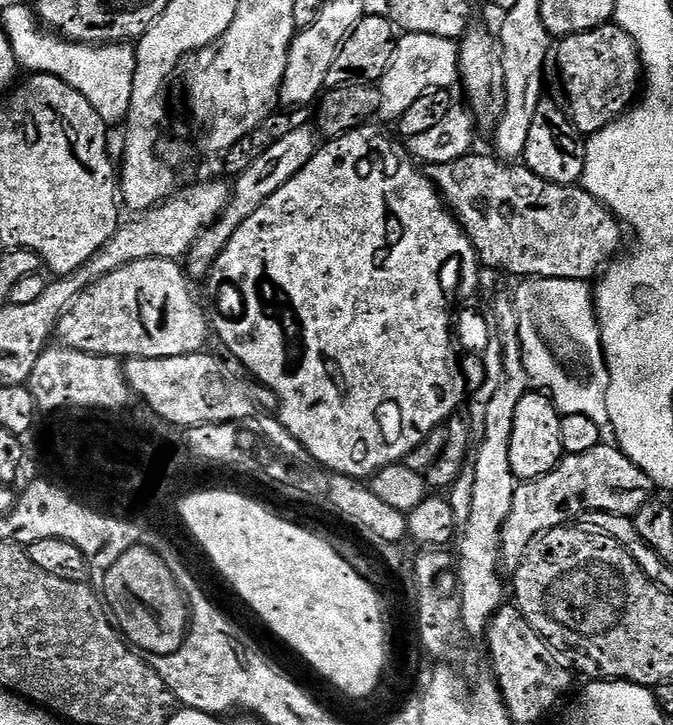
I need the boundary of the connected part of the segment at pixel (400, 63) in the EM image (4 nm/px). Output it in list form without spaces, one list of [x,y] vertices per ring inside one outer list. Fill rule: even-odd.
[[[405,32],[397,39],[386,74],[378,81],[380,90],[379,119],[399,121],[402,114],[422,94],[439,88],[448,90],[457,83],[460,74],[460,49],[457,41],[438,38],[434,34]]]

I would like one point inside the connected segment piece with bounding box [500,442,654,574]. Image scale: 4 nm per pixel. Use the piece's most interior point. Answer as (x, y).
(605, 479)

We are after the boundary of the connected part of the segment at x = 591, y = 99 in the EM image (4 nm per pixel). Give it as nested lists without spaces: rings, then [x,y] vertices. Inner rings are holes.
[[[609,22],[589,32],[563,37],[559,44],[560,49],[554,52],[554,64],[556,60],[572,124],[581,134],[602,130],[633,103],[632,95],[635,92],[637,95],[641,87],[642,69],[636,43],[615,23]]]

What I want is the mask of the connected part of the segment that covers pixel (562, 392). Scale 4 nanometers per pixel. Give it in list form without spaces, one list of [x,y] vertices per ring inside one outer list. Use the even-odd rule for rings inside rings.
[[[540,280],[536,296],[544,316],[568,340],[580,344],[584,360],[588,363],[588,380],[575,380],[560,365],[560,360],[548,349],[548,344],[532,332],[523,337],[524,374],[527,383],[536,390],[547,390],[552,397],[552,405],[561,416],[586,414],[595,424],[608,424],[608,365],[604,363],[604,349],[600,347],[600,323],[596,320],[594,292],[582,280]]]

